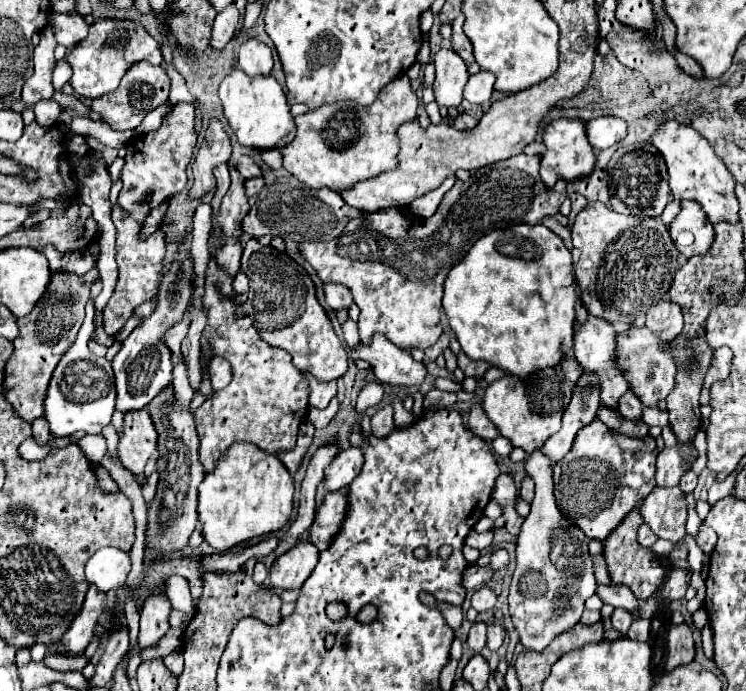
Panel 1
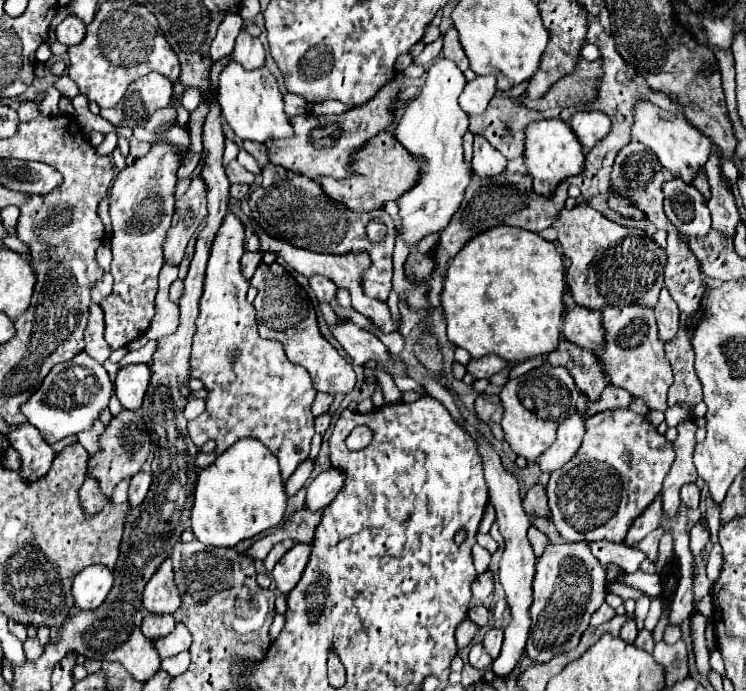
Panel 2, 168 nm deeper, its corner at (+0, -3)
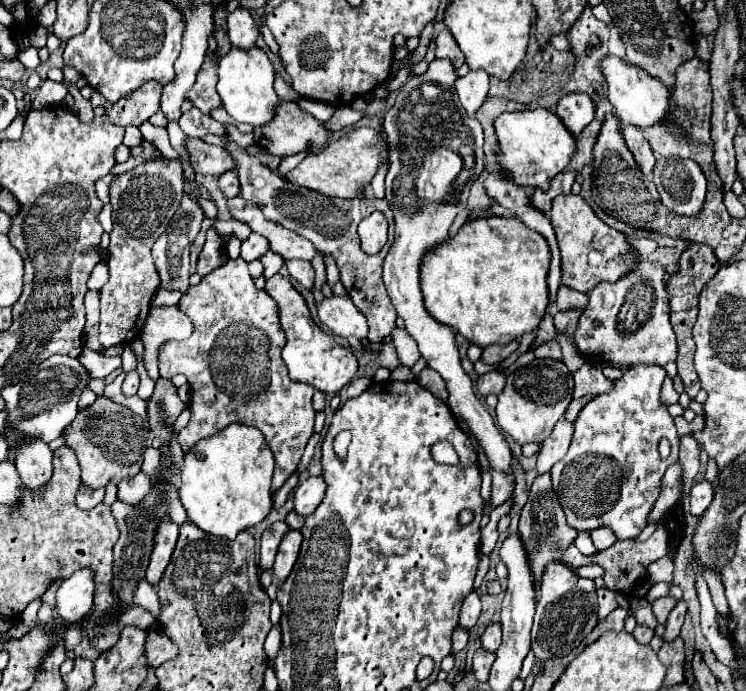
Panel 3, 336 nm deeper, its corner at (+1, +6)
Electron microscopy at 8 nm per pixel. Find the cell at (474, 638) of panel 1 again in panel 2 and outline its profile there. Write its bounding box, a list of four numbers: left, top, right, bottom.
[469,644,491,670]

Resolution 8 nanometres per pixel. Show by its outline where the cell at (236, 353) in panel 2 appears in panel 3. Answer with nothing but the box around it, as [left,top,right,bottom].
[160,259,316,491]

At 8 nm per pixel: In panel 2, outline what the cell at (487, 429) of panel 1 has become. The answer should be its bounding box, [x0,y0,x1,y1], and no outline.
[475,394,503,424]

